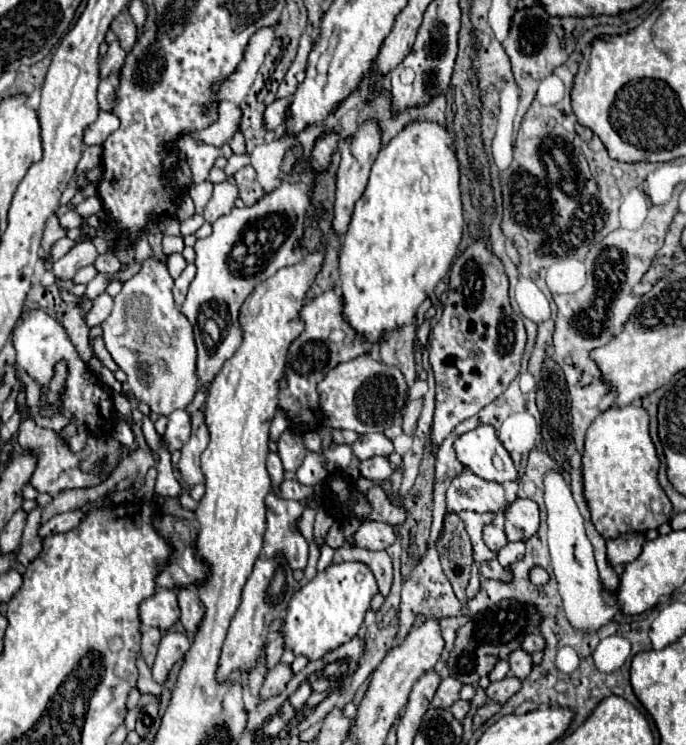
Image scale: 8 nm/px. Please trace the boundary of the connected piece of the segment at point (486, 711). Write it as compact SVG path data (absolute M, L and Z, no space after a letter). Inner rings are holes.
M487 700L487 702L485 702L485 704L475 712L475 716L473 716L473 724L475 724L475 726L485 724L493 714L497 714L497 712L499 712L499 708L501 708L501 704L499 704L499 702Z

